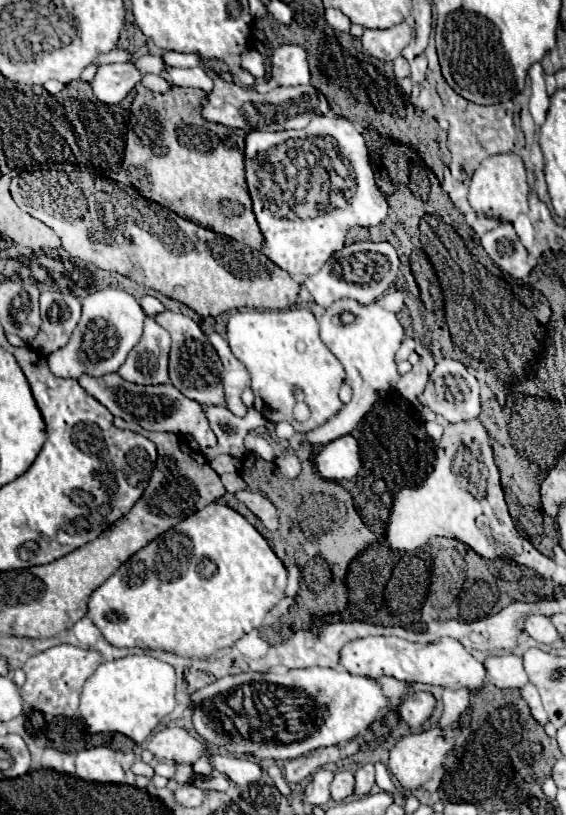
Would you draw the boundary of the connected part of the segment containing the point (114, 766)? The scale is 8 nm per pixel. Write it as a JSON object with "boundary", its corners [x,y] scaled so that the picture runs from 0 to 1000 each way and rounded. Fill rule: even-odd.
{"boundary":[[[184,915],[141,920],[136,924],[134,952],[155,960],[194,960],[194,962],[219,960],[219,945],[205,933],[205,923]]]}

